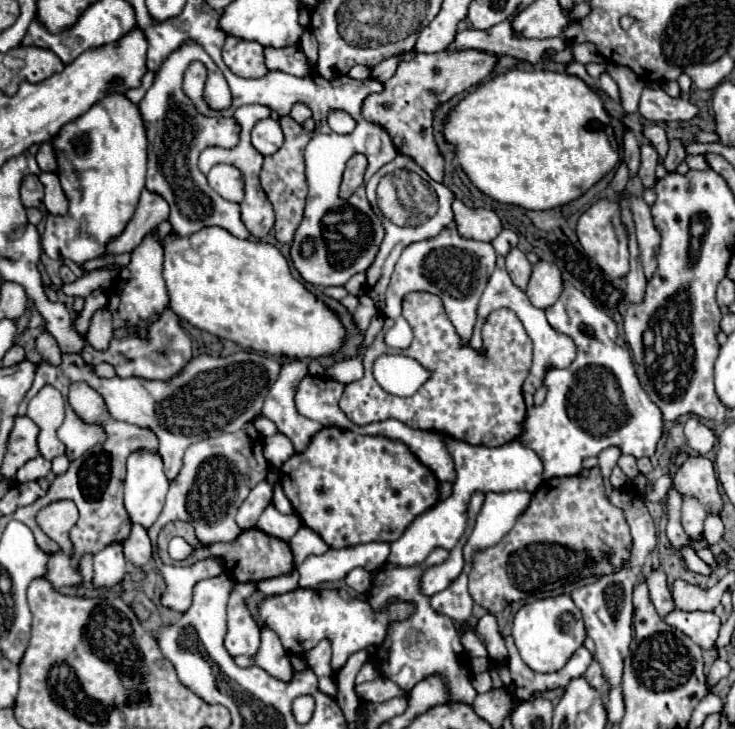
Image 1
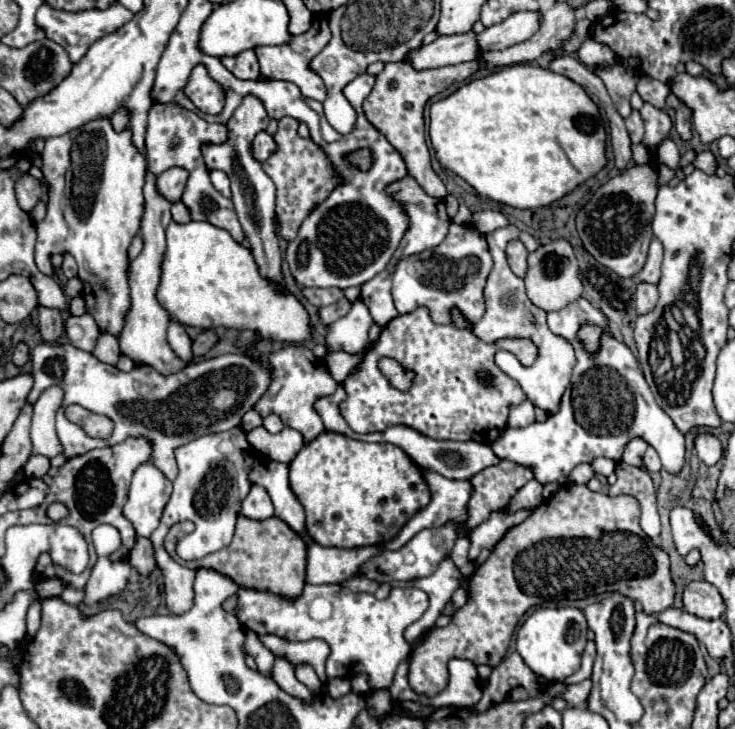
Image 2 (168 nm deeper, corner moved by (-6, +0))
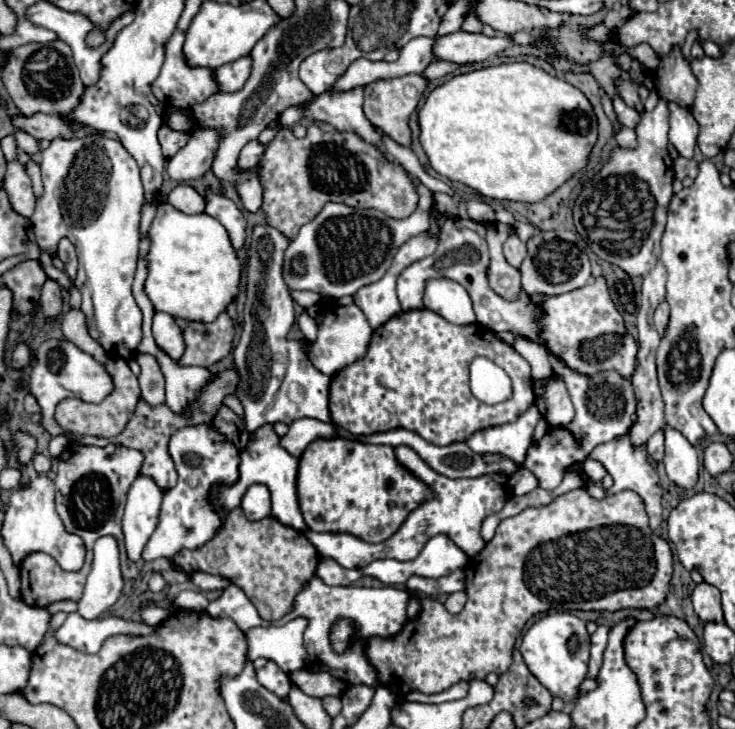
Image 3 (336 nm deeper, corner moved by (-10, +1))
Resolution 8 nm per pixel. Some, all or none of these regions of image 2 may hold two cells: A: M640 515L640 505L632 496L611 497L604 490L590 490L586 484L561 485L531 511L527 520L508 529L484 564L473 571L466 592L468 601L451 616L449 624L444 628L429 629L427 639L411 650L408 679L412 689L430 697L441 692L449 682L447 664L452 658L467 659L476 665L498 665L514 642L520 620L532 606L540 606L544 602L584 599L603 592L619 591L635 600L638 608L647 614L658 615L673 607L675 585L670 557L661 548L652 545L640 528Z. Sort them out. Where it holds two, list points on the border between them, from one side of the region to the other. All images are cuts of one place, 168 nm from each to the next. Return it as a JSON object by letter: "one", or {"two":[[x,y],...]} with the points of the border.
{"A":"one"}

